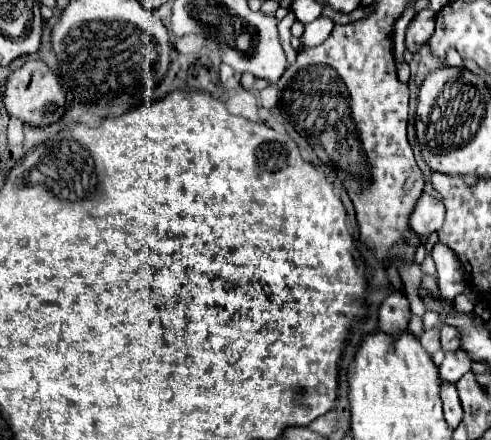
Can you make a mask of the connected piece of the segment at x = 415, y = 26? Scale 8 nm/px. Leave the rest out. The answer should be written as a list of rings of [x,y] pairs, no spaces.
[[[431,8],[417,12],[417,16],[411,20],[407,28],[405,48],[409,52],[417,52],[433,36],[433,30],[435,30],[435,12]]]

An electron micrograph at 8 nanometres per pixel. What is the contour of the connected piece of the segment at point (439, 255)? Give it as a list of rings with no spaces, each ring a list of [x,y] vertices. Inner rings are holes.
[[[435,242],[431,250],[431,258],[435,260],[437,266],[437,280],[439,280],[441,294],[453,300],[465,288],[465,272],[457,256],[451,252],[451,248],[447,248],[447,244]]]

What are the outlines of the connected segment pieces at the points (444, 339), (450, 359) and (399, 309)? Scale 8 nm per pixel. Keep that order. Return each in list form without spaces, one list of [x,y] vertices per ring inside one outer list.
[[[443,326],[443,328],[441,328],[441,336],[439,336],[439,340],[441,340],[443,350],[457,350],[457,348],[459,348],[459,336],[455,336],[453,328]]]
[[[445,352],[445,360],[439,366],[439,382],[441,384],[455,384],[465,372],[469,372],[471,362],[463,352]]]
[[[393,290],[379,308],[379,330],[397,338],[399,334],[407,332],[409,320],[411,320],[411,310],[407,296]]]

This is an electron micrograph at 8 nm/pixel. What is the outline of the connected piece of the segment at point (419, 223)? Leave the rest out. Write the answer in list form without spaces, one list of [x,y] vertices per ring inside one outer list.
[[[423,192],[409,216],[409,228],[415,234],[437,232],[437,228],[443,224],[443,216],[445,216],[445,208],[441,198]]]

